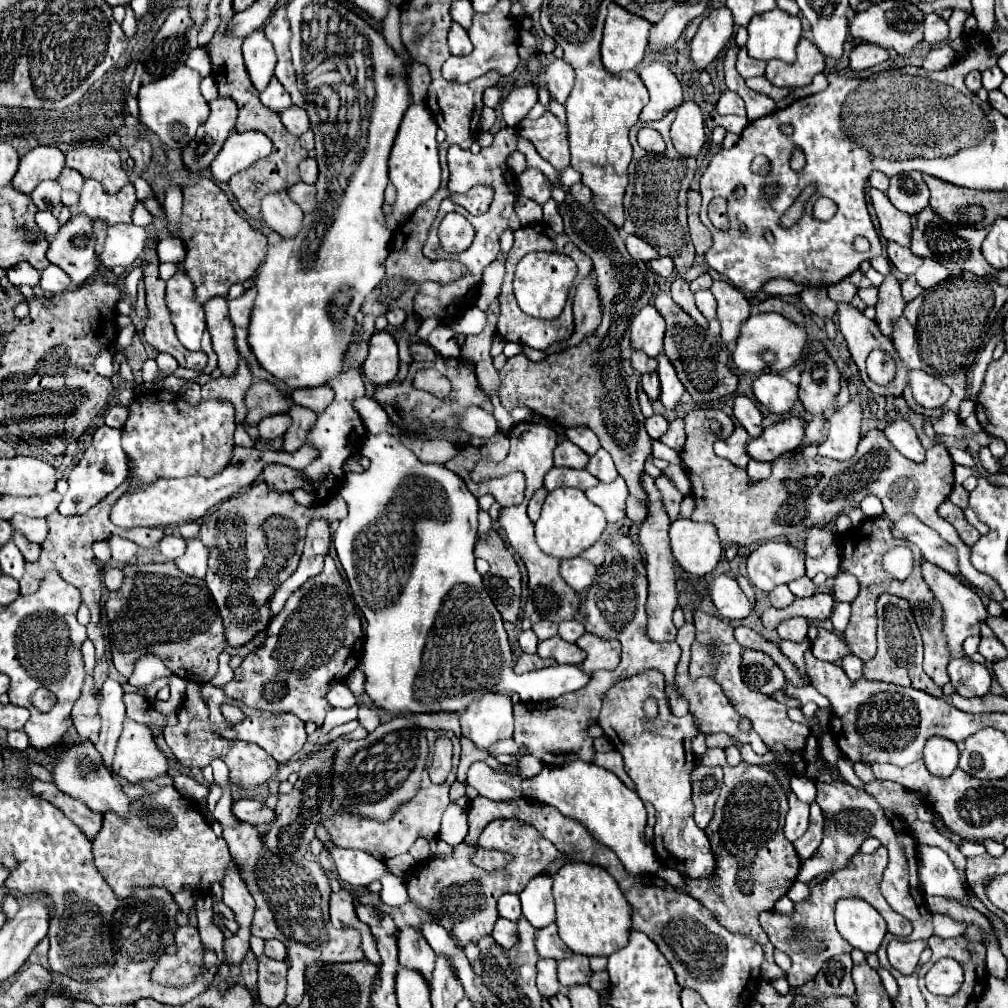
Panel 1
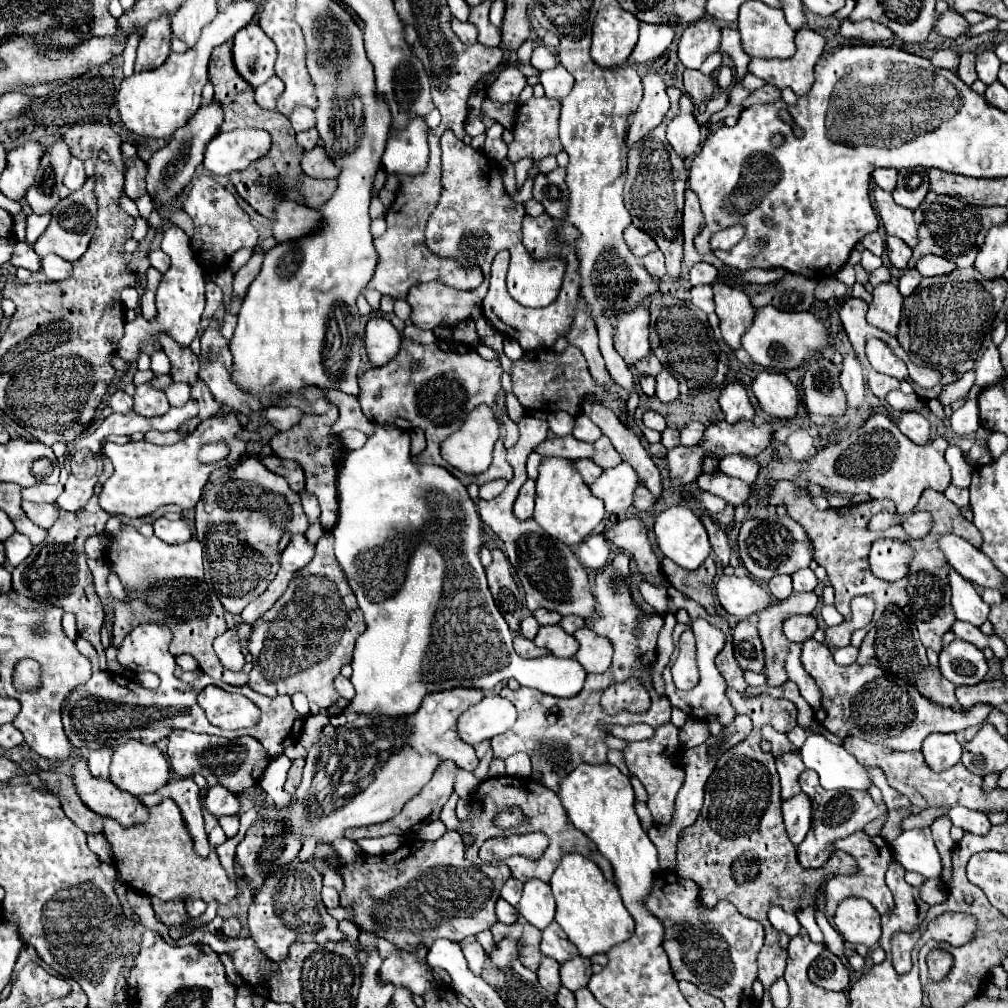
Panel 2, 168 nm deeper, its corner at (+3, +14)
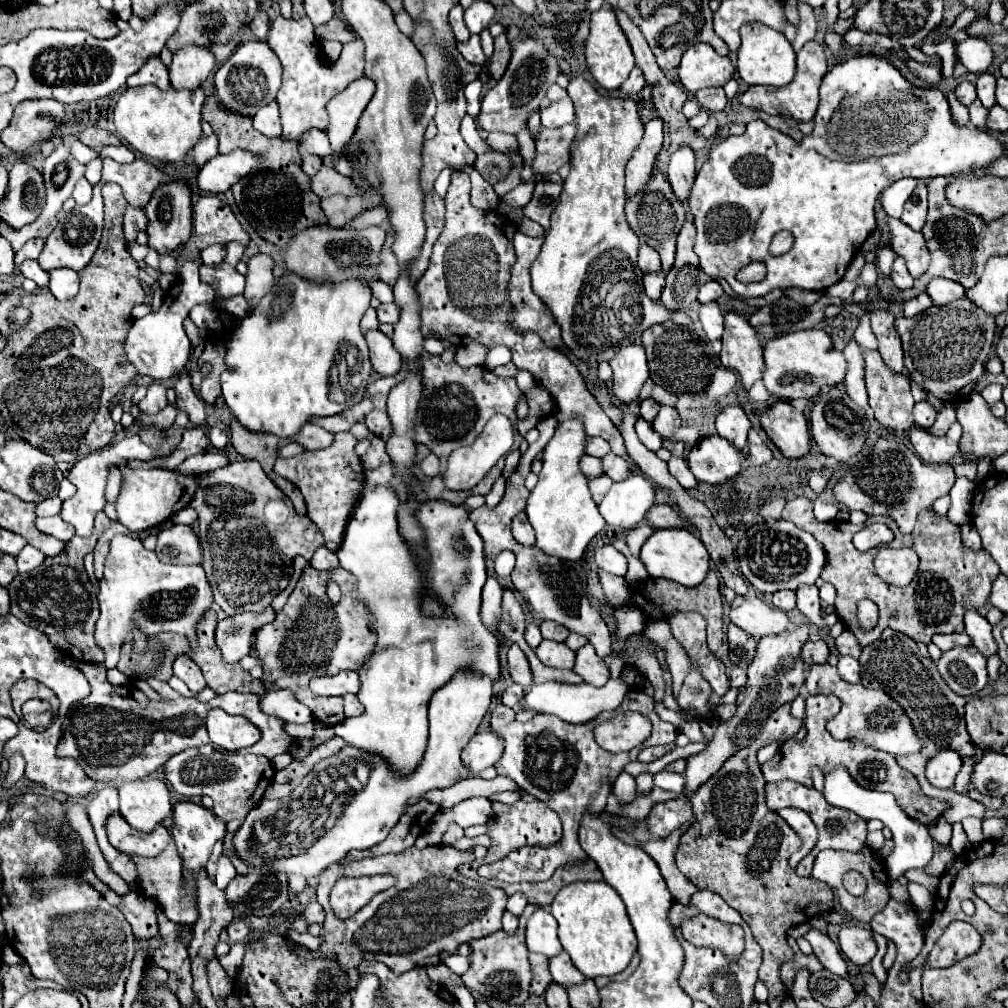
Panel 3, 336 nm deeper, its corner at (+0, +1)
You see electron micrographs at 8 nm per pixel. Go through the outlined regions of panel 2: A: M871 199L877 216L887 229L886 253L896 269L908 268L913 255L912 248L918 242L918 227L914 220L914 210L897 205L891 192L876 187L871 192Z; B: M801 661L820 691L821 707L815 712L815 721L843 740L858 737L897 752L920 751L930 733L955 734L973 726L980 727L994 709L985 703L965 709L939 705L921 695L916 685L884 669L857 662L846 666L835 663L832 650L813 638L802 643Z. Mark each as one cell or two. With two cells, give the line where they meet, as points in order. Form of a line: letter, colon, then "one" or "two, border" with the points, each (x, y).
A: two, border (888, 236), (897, 236), (912, 247)
B: one

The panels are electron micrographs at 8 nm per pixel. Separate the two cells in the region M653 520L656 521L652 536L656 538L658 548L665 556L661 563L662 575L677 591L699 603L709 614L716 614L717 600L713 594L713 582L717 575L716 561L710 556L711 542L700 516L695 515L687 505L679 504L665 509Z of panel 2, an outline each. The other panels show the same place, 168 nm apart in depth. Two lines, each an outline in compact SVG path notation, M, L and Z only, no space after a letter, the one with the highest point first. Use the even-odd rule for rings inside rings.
M679 504L669 507L654 517L653 520L656 521L655 533L652 529L652 536L656 538L658 548L663 552L665 558L671 559L683 569L694 570L698 569L710 557L712 547L707 530L700 516L695 515L687 505Z
M711 556L694 570L683 569L668 558L664 558L661 564L662 575L673 588L699 603L709 614L716 614L717 600L713 594L713 582L717 569L716 561Z

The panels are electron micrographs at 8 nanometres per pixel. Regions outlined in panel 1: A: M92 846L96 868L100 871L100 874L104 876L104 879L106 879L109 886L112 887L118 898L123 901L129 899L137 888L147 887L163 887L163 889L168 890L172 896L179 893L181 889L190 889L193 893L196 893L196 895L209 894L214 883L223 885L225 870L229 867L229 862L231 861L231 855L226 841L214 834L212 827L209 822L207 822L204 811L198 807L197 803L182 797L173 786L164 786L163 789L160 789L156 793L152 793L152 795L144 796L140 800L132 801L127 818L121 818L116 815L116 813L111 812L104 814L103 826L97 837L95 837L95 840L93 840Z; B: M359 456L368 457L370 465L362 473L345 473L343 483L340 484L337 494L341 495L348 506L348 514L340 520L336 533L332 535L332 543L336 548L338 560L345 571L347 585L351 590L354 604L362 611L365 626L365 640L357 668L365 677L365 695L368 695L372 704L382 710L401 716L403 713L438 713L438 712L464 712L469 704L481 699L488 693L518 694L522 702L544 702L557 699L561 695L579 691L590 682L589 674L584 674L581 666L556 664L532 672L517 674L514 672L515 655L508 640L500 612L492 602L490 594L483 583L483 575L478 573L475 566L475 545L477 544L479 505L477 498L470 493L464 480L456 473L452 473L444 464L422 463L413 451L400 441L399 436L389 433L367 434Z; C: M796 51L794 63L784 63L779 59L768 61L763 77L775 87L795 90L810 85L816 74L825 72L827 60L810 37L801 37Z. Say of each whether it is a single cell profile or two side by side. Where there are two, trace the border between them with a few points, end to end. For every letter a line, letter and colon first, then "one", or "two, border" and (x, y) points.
A: one
B: one
C: one

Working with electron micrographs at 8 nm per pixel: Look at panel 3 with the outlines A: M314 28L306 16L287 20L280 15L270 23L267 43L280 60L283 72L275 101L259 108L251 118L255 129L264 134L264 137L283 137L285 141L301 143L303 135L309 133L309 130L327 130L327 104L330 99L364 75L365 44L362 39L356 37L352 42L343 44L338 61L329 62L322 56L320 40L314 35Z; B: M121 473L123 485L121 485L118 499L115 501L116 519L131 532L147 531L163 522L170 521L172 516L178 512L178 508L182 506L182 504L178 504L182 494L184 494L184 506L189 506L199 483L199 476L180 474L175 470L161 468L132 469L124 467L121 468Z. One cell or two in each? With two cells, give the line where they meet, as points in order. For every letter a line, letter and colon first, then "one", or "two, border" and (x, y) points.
A: two, border (275, 100), (278, 107), (281, 136)
B: one

